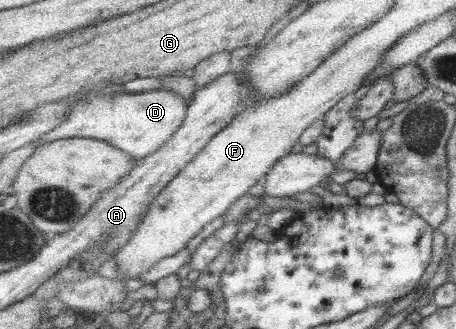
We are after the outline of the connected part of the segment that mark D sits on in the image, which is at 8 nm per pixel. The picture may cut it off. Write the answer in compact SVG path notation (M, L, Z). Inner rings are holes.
M164 87L144 93L122 91L104 94L72 108L64 122L36 141L46 144L68 138L99 139L118 147L138 161L159 151L179 131L182 122L188 117L189 104L189 99Z

